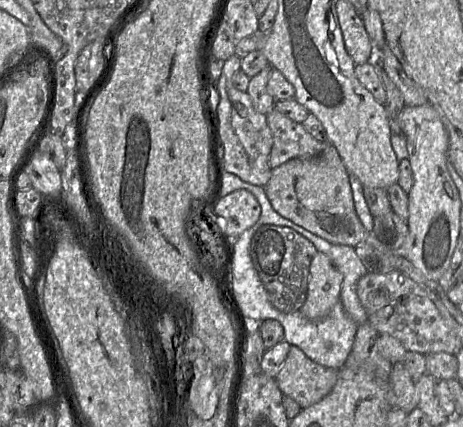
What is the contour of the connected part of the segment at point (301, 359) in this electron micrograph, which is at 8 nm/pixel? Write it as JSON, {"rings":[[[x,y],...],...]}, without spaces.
{"rings":[[[291,345],[276,382],[285,396],[307,408],[331,392],[338,379],[338,370],[312,361],[299,347]]]}

